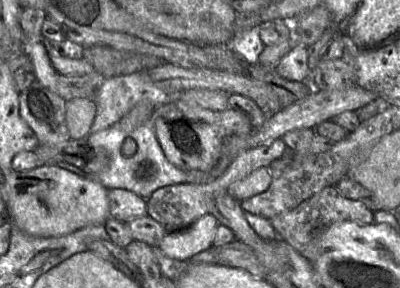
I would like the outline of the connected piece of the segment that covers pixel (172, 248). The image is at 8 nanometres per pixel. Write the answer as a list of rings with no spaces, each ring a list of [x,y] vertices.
[[[206,214],[189,227],[167,232],[158,249],[169,258],[188,261],[213,246],[219,223],[213,214]]]

